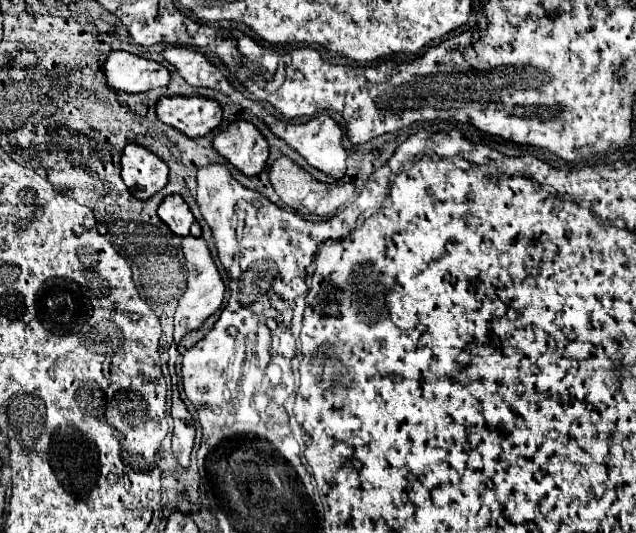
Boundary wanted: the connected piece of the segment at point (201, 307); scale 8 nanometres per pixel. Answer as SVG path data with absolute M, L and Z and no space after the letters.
M182 238L182 254L184 254L184 260L186 260L186 270L188 270L188 282L186 282L186 292L180 296L178 300L178 308L176 308L174 314L174 342L170 346L168 353L170 356L169 364L174 366L174 357L178 355L177 345L182 336L186 332L192 332L196 328L202 326L202 322L212 316L220 306L222 306L222 300L224 300L224 282L220 278L220 272L210 256L210 250L206 246L206 242L202 238Z

